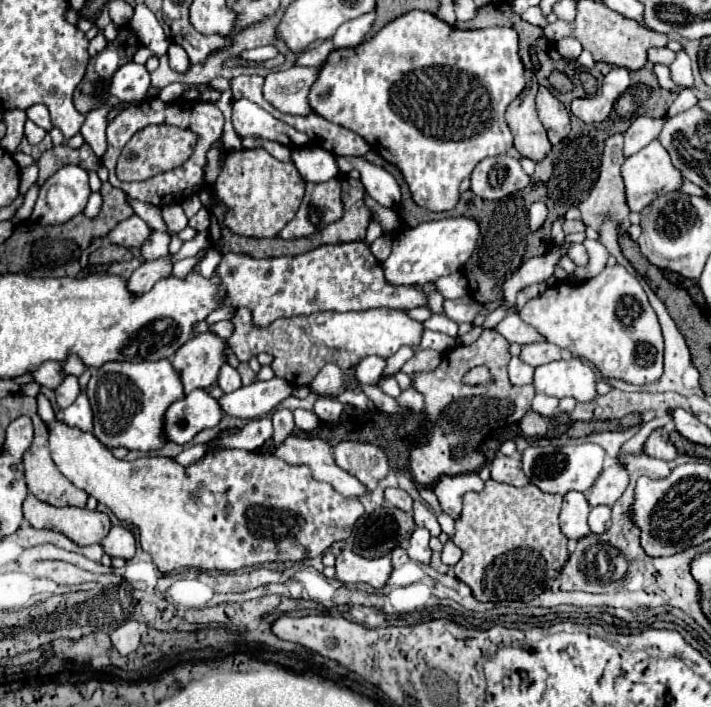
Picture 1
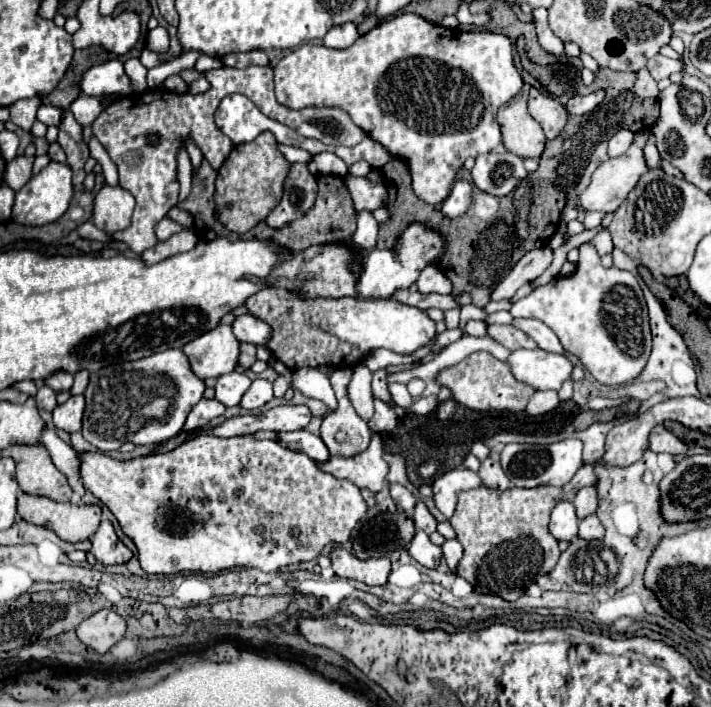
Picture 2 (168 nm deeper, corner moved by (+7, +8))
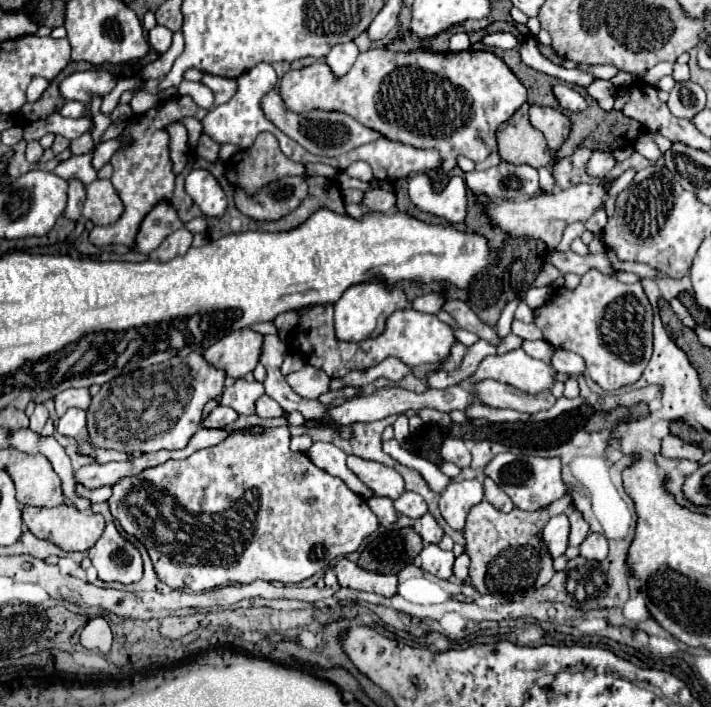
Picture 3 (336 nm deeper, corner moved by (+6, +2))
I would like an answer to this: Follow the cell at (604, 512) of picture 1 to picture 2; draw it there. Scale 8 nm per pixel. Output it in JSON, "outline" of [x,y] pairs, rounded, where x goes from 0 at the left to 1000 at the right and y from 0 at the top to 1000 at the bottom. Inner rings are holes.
{"outline":[[[831,728],[831,731],[823,731],[814,737],[814,760],[823,762],[823,765],[845,765],[851,757],[851,748],[848,743],[842,740],[840,728]]]}

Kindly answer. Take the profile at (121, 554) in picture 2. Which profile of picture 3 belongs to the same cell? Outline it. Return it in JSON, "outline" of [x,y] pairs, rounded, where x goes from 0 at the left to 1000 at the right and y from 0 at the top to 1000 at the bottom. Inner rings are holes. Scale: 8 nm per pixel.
{"outline":[[[149,740],[143,760],[127,777],[127,793],[138,808],[138,819],[149,825],[188,825],[200,819],[200,788],[194,777],[166,754],[160,740]]]}

